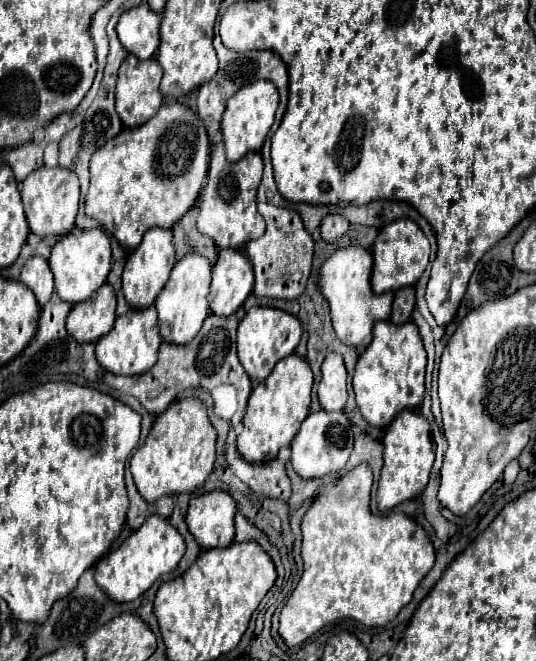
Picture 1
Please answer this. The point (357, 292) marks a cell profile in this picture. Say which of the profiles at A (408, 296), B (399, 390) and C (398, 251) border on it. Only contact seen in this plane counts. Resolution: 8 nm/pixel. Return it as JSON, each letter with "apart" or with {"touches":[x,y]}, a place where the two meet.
{"A":{"touches":[391,306]},"B":{"touches":[371,331]},"C":{"touches":[370,278]}}

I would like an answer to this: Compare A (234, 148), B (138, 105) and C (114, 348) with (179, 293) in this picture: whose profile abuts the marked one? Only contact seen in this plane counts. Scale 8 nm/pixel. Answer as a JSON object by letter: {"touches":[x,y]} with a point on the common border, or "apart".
{"A":"apart","B":"apart","C":{"touches":[157,323]}}

